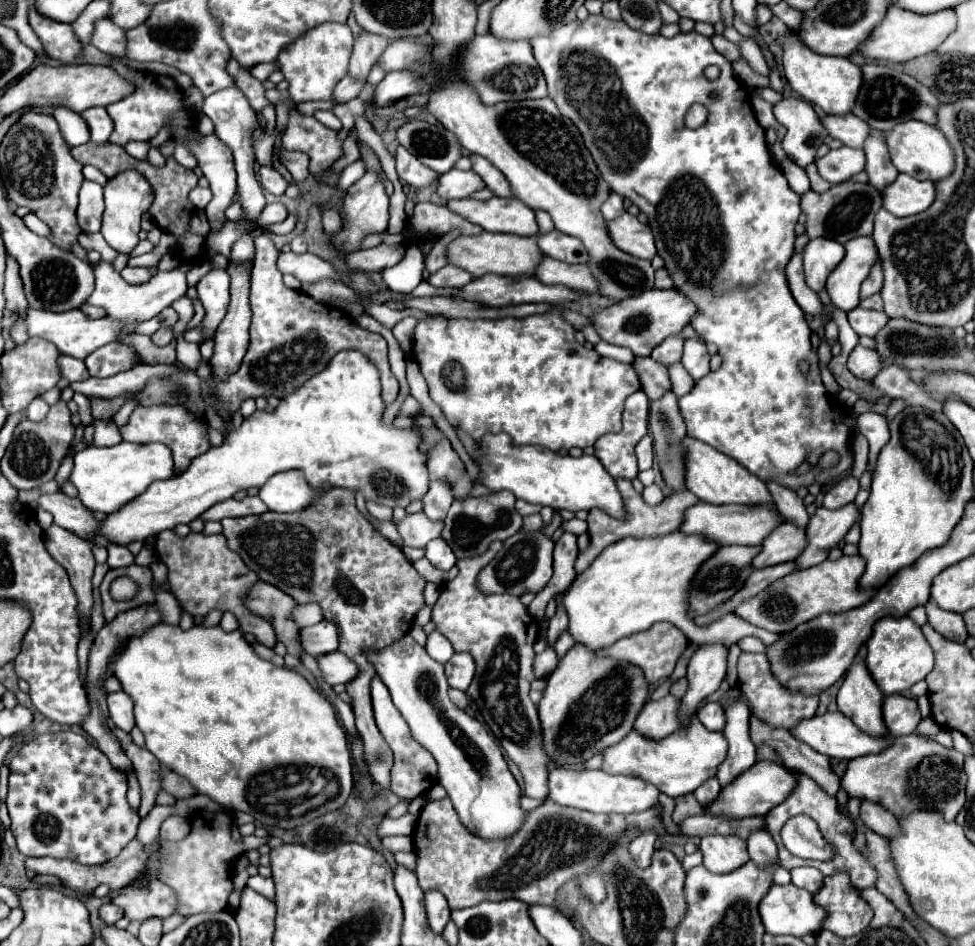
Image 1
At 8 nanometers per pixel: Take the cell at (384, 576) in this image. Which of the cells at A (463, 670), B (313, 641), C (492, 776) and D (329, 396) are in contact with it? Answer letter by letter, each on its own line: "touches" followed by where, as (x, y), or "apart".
A: apart
B: touches (336, 631)
C: touches (380, 649)
D: touches (346, 488)

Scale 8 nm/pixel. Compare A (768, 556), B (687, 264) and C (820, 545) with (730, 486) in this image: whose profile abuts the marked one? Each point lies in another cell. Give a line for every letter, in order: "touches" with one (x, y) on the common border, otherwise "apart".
A: apart
B: touches (728, 456)
C: apart

